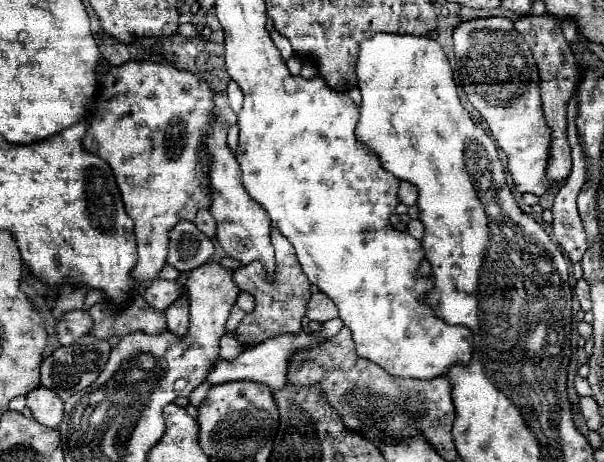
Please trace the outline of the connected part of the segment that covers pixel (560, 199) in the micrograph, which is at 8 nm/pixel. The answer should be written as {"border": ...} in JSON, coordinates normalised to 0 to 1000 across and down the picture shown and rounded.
{"border":[[[949,210],[945,223],[942,223],[942,279],[939,279],[939,292],[942,292],[942,310],[945,310],[945,335],[949,335],[949,370],[942,379],[942,387],[935,392],[935,400],[925,409],[925,418],[919,422],[919,439],[916,439],[916,509],[919,517],[925,522],[925,530],[939,543],[942,561],[949,569],[959,569],[965,548],[972,543],[972,522],[969,522],[969,500],[965,500],[965,487],[962,487],[962,474],[959,474],[959,461],[955,461],[955,444],[952,444],[952,431],[962,413],[962,405],[969,400],[969,335],[962,327],[962,314],[959,314],[959,301],[955,301],[955,279],[952,279],[952,249],[955,249],[955,214]]]}

